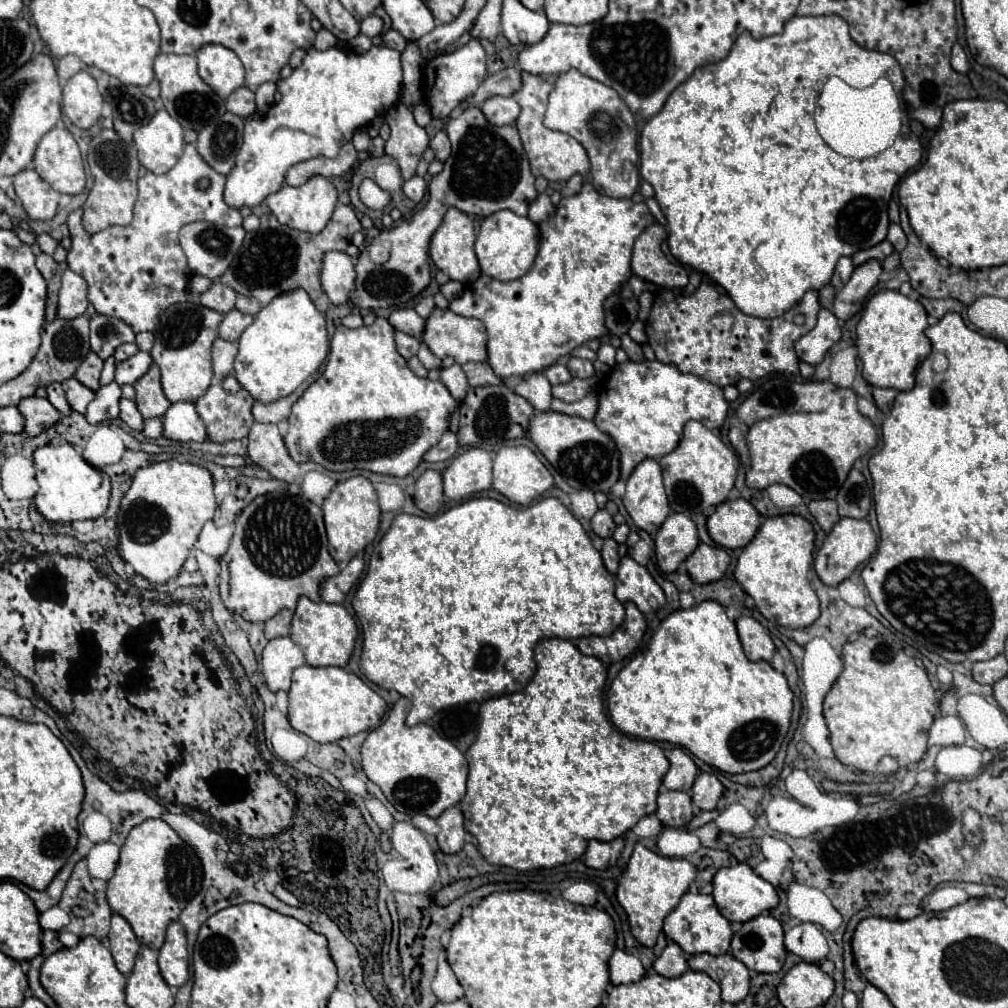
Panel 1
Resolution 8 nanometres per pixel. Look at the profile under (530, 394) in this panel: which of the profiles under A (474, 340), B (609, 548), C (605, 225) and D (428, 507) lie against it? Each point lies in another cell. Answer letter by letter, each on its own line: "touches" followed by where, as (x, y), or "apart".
A: apart
B: apart
C: touches (529, 373)
D: apart

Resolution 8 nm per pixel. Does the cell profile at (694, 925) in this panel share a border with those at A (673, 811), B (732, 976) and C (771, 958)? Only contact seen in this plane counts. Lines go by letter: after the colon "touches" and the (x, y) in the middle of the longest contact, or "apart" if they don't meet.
A: apart
B: touches (709, 953)
C: touches (730, 942)

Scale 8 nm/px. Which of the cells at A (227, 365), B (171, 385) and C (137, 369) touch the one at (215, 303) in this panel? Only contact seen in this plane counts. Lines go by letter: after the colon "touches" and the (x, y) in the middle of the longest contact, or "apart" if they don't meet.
A: apart
B: touches (208, 308)
C: apart

